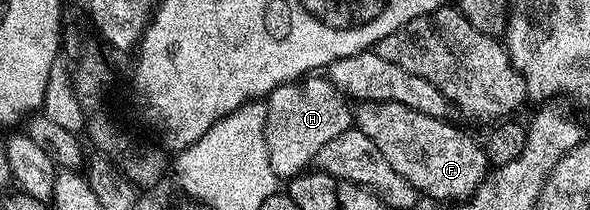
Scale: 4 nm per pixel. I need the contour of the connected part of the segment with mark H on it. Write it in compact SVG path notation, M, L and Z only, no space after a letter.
M310 74L300 80L291 80L269 93L264 101L265 141L278 178L288 178L306 171L318 150L331 138L335 138L335 134L341 134L351 127L355 112L352 107L349 109L348 102L350 103L346 93L321 74Z

